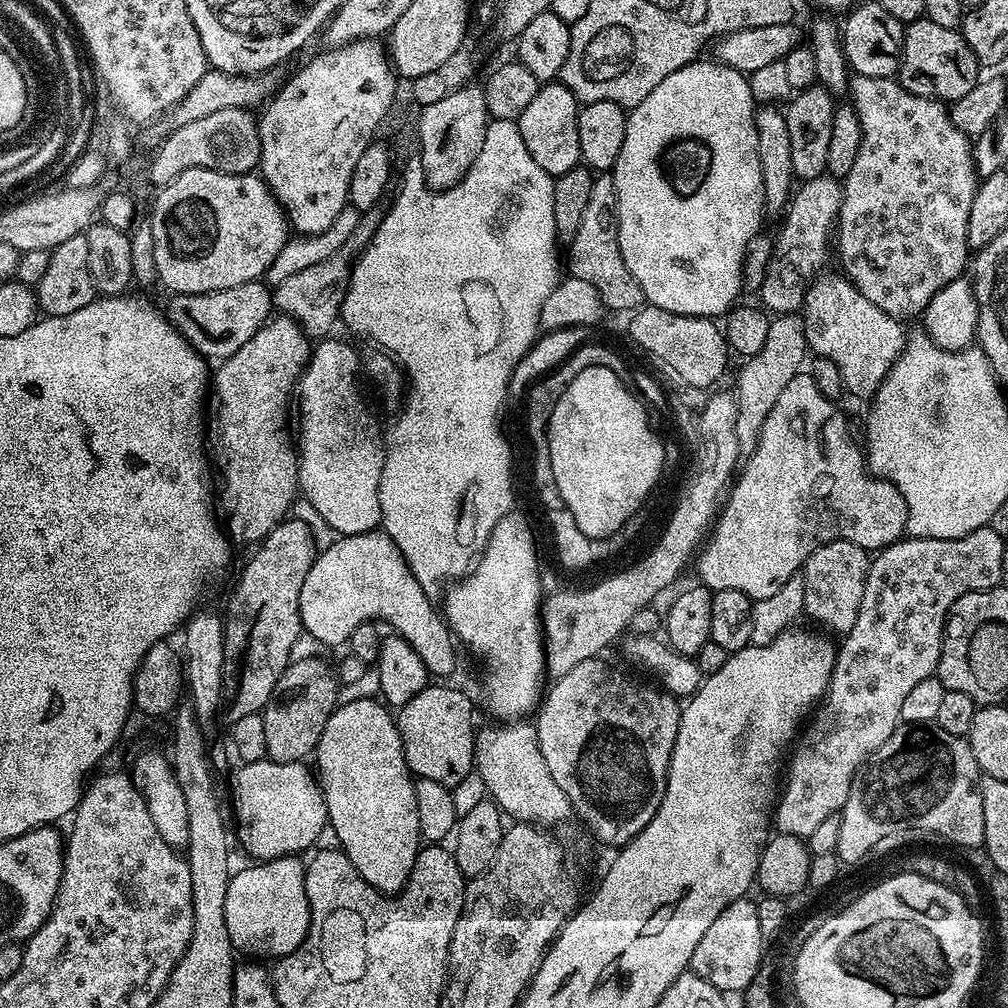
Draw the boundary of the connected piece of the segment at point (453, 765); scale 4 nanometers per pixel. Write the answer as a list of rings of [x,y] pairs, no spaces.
[[[436,682],[424,688],[422,694],[414,694],[395,717],[404,757],[413,777],[430,778],[430,782],[442,782],[442,786],[453,789],[461,787],[463,780],[473,775],[477,729],[472,728],[471,698],[444,684],[447,683]]]

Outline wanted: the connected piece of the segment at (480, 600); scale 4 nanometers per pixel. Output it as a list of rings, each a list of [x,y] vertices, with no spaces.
[[[513,510],[508,515],[502,517],[498,522],[498,526],[494,526],[494,530],[490,538],[488,539],[488,545],[485,546],[484,551],[481,552],[479,560],[476,561],[471,572],[467,576],[463,577],[459,582],[453,583],[451,587],[447,589],[446,595],[443,597],[444,608],[442,607],[442,615],[452,630],[453,637],[461,645],[464,644],[473,652],[476,656],[481,656],[484,659],[484,668],[488,673],[484,676],[484,700],[488,703],[490,711],[504,722],[516,722],[524,716],[528,711],[535,709],[542,700],[542,688],[540,692],[540,683],[546,680],[546,667],[545,667],[545,645],[544,634],[541,625],[541,609],[542,609],[542,593],[540,594],[540,564],[536,561],[536,540],[532,537],[532,528],[528,525],[528,520],[524,516],[519,516],[519,511]]]

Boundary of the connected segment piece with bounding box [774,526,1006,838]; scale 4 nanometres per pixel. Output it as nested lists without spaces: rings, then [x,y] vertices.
[[[985,526],[966,534],[965,537],[954,538],[953,540],[939,540],[938,538],[926,537],[918,537],[916,539],[901,538],[896,543],[887,544],[886,547],[879,549],[871,557],[868,565],[868,577],[866,578],[866,590],[862,590],[862,606],[858,606],[858,618],[854,622],[854,626],[850,626],[850,630],[843,633],[841,640],[844,641],[839,641],[836,650],[836,661],[832,667],[832,677],[828,683],[828,689],[824,691],[824,695],[815,709],[814,715],[811,717],[811,720],[813,719],[812,725],[810,725],[810,720],[807,727],[799,733],[798,739],[794,744],[796,753],[793,754],[792,761],[786,764],[786,772],[788,768],[788,781],[785,784],[783,781],[782,791],[779,793],[778,803],[774,808],[774,824],[775,827],[780,827],[777,829],[783,835],[806,838],[810,834],[814,834],[816,827],[821,822],[826,822],[826,818],[837,815],[843,809],[846,798],[850,794],[852,779],[855,778],[860,767],[876,753],[878,746],[882,746],[882,742],[886,742],[886,738],[890,738],[890,734],[894,734],[894,730],[901,723],[902,701],[910,695],[910,690],[914,690],[914,686],[918,686],[918,682],[930,678],[935,673],[940,661],[940,647],[944,641],[944,619],[948,616],[950,606],[954,606],[954,602],[958,602],[958,598],[962,598],[962,594],[981,592],[987,588],[997,587],[1002,581],[1002,554],[1005,551],[1005,537],[999,536],[990,526]]]

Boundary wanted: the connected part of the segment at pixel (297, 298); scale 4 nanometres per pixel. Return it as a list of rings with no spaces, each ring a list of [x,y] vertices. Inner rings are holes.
[[[373,210],[363,213],[355,221],[352,233],[348,235],[348,241],[340,247],[330,258],[326,258],[321,264],[306,266],[306,270],[298,270],[286,278],[286,282],[275,285],[272,292],[272,303],[277,313],[291,316],[299,324],[302,331],[310,338],[324,338],[328,332],[341,319],[340,307],[346,298],[348,283],[352,277],[352,263],[354,257],[363,252],[369,240],[376,234],[376,227],[380,224],[381,213]]]

